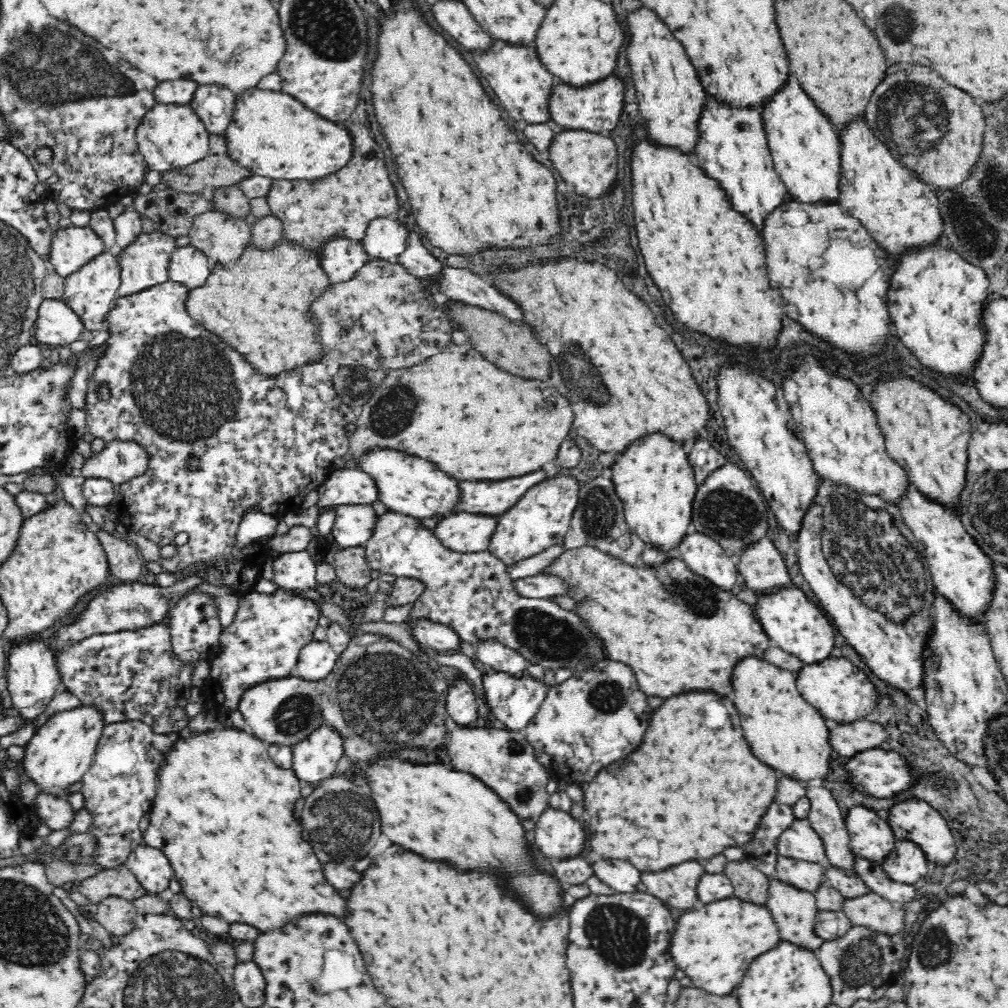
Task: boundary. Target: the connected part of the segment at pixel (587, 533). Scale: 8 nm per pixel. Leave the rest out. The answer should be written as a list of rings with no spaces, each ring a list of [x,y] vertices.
[[[603,473],[602,476],[597,476],[579,487],[578,504],[562,544],[564,551],[594,547],[622,563],[640,569],[643,568],[641,556],[646,545],[626,522],[623,500],[618,496],[614,481],[608,473]]]

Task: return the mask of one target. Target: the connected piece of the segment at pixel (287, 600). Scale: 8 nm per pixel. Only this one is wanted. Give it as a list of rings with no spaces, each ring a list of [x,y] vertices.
[[[278,588],[272,595],[252,593],[248,600],[240,600],[237,618],[233,625],[225,628],[221,634],[220,644],[216,648],[212,657],[211,670],[208,679],[212,683],[212,688],[205,689],[206,698],[204,702],[204,711],[216,716],[222,716],[223,713],[238,712],[242,697],[250,688],[258,688],[262,684],[273,683],[276,680],[286,680],[292,677],[291,672],[298,664],[302,650],[313,642],[313,631],[318,623],[321,622],[319,607],[310,599],[296,597]]]

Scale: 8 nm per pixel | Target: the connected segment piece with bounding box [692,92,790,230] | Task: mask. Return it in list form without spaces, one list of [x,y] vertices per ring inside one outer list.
[[[705,92],[696,131],[698,141],[692,153],[695,161],[702,164],[702,169],[706,169],[706,173],[729,192],[734,207],[744,216],[750,216],[756,228],[762,230],[764,217],[776,206],[782,205],[790,194],[774,165],[761,107],[755,104],[731,104],[713,92]]]

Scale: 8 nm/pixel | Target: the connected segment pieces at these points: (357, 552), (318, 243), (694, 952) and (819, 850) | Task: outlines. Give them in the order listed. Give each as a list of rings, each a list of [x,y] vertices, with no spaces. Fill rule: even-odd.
[[[365,547],[345,548],[337,552],[333,567],[340,582],[350,588],[362,589],[372,580]]]
[[[362,126],[356,130],[356,142],[360,148],[364,146],[364,168],[360,150],[360,158],[354,166],[350,164],[344,171],[326,180],[276,180],[266,199],[272,215],[283,222],[286,240],[292,245],[308,249],[320,260],[323,259],[325,246],[331,240],[344,238],[352,243],[360,243],[365,239],[373,220],[397,214],[402,206],[396,196],[394,183],[390,180],[382,146],[378,146],[370,132]]]
[[[730,898],[706,904],[702,910],[682,914],[670,942],[672,946],[666,948],[666,953],[670,955],[674,967],[692,980],[694,988],[716,996],[726,996],[738,988],[748,964],[756,956],[776,948],[780,940],[778,928],[764,906]]]
[[[798,819],[778,841],[777,855],[787,859],[820,863],[824,862],[825,850],[822,839],[812,828],[809,820]]]

